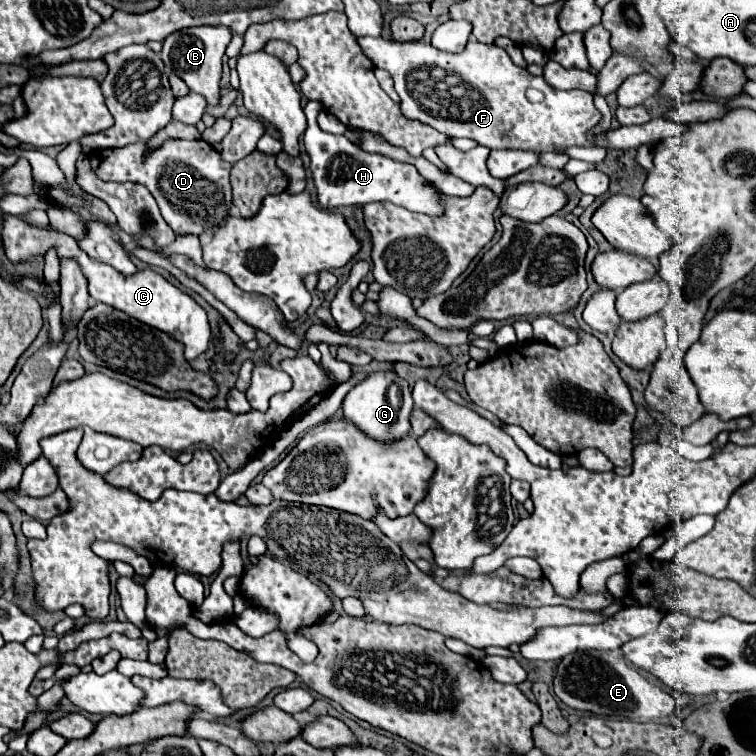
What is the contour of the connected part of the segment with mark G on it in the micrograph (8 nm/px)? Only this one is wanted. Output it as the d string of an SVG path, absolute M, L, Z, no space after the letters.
M373 371L365 381L353 387L343 399L343 417L349 419L359 431L379 443L393 443L407 435L411 435L411 413L413 399L409 391L409 383L397 377L393 371Z

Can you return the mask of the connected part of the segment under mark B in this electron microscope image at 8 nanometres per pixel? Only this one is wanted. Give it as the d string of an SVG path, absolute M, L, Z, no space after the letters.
M189 27L183 31L171 33L163 41L161 59L169 71L179 75L187 83L187 87L193 93L203 95L207 99L207 105L215 107L219 105L219 97L221 97L221 87L219 87L221 61L229 41L231 41L231 31L225 27Z

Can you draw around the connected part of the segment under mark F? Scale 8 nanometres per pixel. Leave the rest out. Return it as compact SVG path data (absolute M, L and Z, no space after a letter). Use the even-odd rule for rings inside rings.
M361 37L359 45L363 53L373 61L375 67L381 67L391 73L395 81L395 91L401 97L401 111L409 119L417 119L421 123L431 125L433 129L449 135L449 137L469 137L475 139L479 145L485 145L489 149L493 147L517 147L517 149L529 149L535 153L563 153L569 147L585 147L585 145L597 145L605 149L635 149L641 145L653 145L665 137L673 137L677 133L685 131L685 125L671 121L671 119L651 119L645 125L637 127L617 127L617 129L605 129L601 133L593 133L593 129L601 123L601 113L593 105L593 95L581 89L573 91L559 91L545 83L543 77L533 77L523 67L515 65L511 57L505 53L505 49L497 45L485 45L477 39L471 39L467 47L453 55L453 53L441 53L433 49L427 43L421 41L385 41L377 37ZM537 89L543 91L541 101L529 101L527 91Z

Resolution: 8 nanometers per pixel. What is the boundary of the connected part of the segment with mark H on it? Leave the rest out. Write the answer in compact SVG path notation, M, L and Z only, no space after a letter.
M308 101L303 108L308 126L303 143L311 161L311 173L317 187L317 199L319 199L321 209L335 209L335 207L345 207L345 205L389 199L391 203L401 205L409 211L429 213L429 215L443 213L443 207L437 203L437 197L435 197L437 193L435 185L423 179L413 165L399 163L389 157L365 153L357 149L347 137L337 137L323 131L315 121L315 115L321 110L323 106L318 101Z

